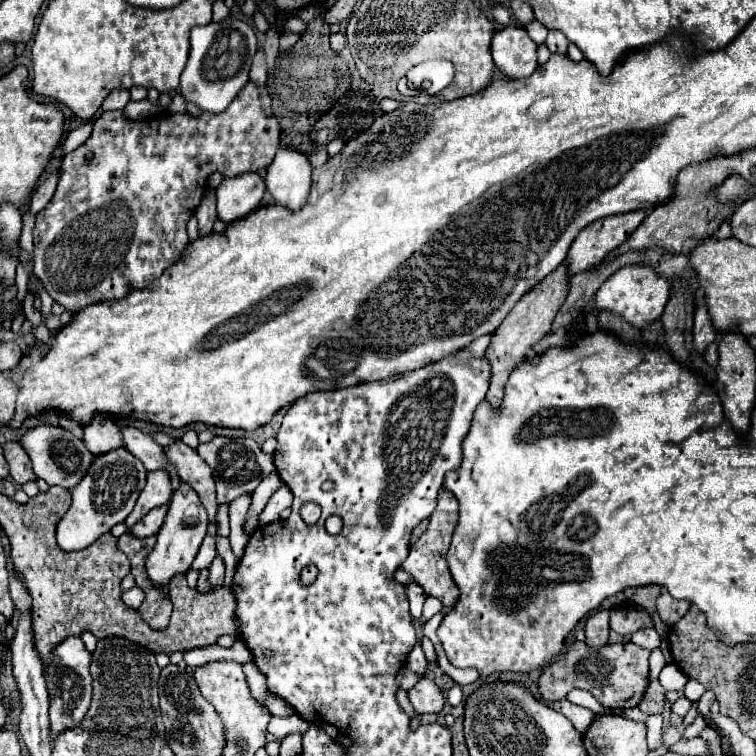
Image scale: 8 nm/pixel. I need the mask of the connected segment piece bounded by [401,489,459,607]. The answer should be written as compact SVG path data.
M441 489L439 491L439 501L437 501L437 507L435 511L431 513L429 517L429 527L427 531L417 539L415 545L411 545L409 549L409 557L403 561L401 569L407 571L423 589L427 595L431 597L437 597L443 607L453 607L453 603L457 601L459 597L459 589L455 585L455 581L451 579L451 573L447 569L447 561L445 561L445 555L447 555L447 549L449 549L449 543L451 543L451 535L455 531L455 525L457 525L457 513L459 513L459 507L457 507L457 499Z

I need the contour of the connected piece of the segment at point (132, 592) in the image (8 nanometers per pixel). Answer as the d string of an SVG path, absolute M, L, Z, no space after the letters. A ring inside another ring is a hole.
M137 585L131 587L131 589L127 589L127 591L123 593L123 601L125 601L125 605L131 607L131 609L139 609L141 603L143 603L143 599L145 599L145 593L141 593L141 589L139 589Z

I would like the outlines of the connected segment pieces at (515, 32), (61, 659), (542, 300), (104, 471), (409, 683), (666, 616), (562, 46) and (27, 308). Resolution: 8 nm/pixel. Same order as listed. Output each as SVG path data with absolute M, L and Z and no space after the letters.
M507 25L495 33L491 53L497 69L511 79L529 77L537 69L537 45L525 27Z
M69 637L53 647L51 659L43 667L43 679L47 683L47 691L51 699L49 719L51 719L53 739L57 739L57 733L61 733L61 729L67 729L69 725L79 725L83 721L85 709L89 709L89 701L91 701L89 651L85 649L79 637Z
M565 263L559 265L549 277L545 277L545 281L541 281L541 285L537 285L537 289L533 289L533 293L529 293L529 297L521 297L521 301L511 309L509 317L505 317L505 321L499 325L497 333L493 333L493 339L485 351L485 359L491 365L491 381L489 381L489 391L485 401L493 407L499 409L503 403L503 395L505 395L505 383L509 379L509 375L527 361L529 351L533 349L533 345L537 341L541 341L553 323L553 317L557 313L557 309L563 305L565 295L567 295L567 285L569 285L569 275L565 269Z
M111 449L103 455L95 455L83 479L71 489L71 507L57 525L57 543L63 551L81 551L89 547L99 535L107 533L113 525L123 523L137 503L141 489L145 487L147 471L137 457L127 449Z
M403 667L403 669L397 673L397 685L399 685L399 689L409 691L417 681L419 681L419 677L417 677L413 671L409 671L407 667Z
M665 587L661 589L661 595L657 599L657 611L659 611L659 615L661 615L661 619L663 619L663 623L667 627L671 627L673 623L677 623L687 613L689 605L691 605L689 601L673 599Z
M553 29L553 31L549 31L545 45L549 47L551 53L555 53L555 51L557 51L557 53L565 53L569 41L567 41L567 37L565 37L561 31L555 31L555 29Z
M28 291L26 293L26 298L23 303L23 311L25 311L25 317L31 321L33 327L39 327L41 325L41 311L37 311L33 306L34 296Z

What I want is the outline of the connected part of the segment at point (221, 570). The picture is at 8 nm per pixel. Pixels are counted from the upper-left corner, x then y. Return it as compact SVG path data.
M215 557L213 563L209 565L209 583L211 590L216 590L223 585L223 575L225 575L225 565L221 561L221 557Z

